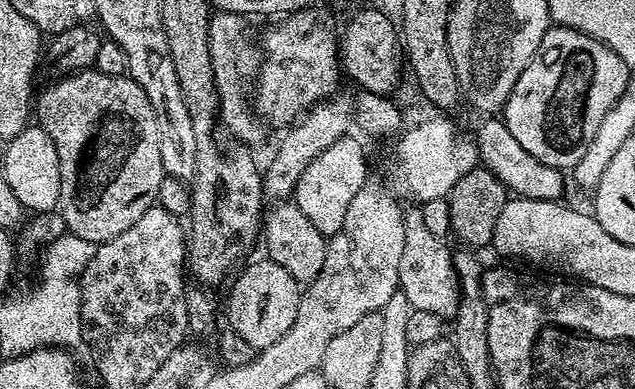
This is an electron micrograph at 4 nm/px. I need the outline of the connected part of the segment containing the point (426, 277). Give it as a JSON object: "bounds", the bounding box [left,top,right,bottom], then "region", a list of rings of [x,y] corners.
{"bounds":[398,228,460,319],"region":[[[422,228],[408,233],[399,261],[398,289],[407,297],[408,307],[436,314],[439,318],[454,319],[460,302],[460,282],[452,262],[452,251],[447,251],[444,239],[429,236]]]}

